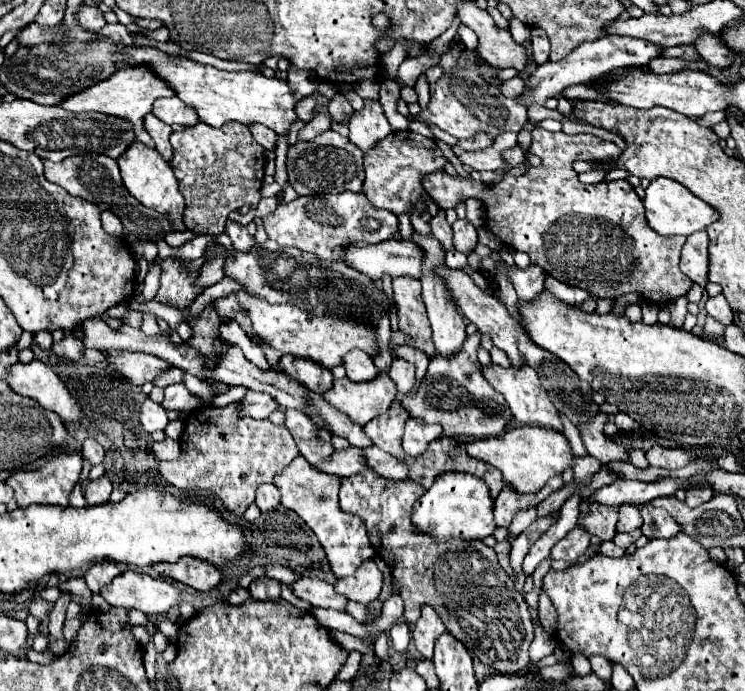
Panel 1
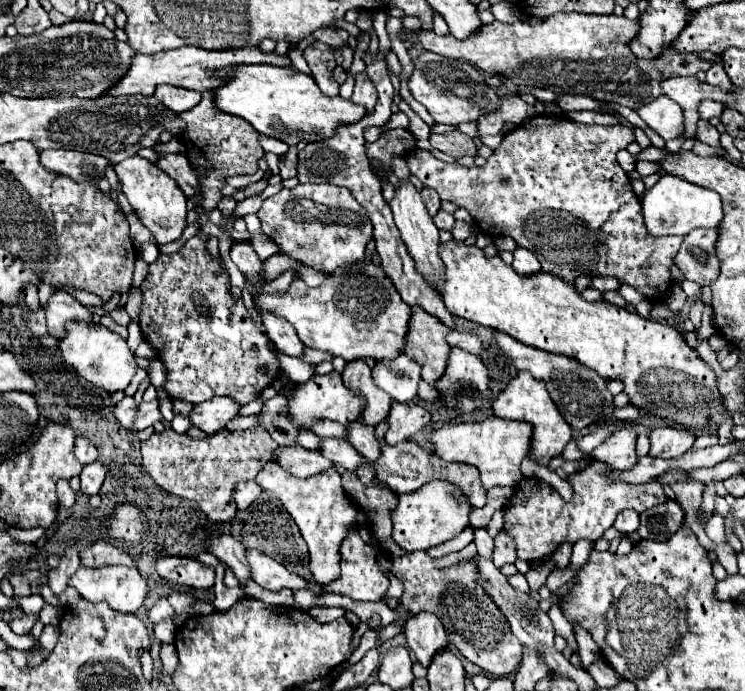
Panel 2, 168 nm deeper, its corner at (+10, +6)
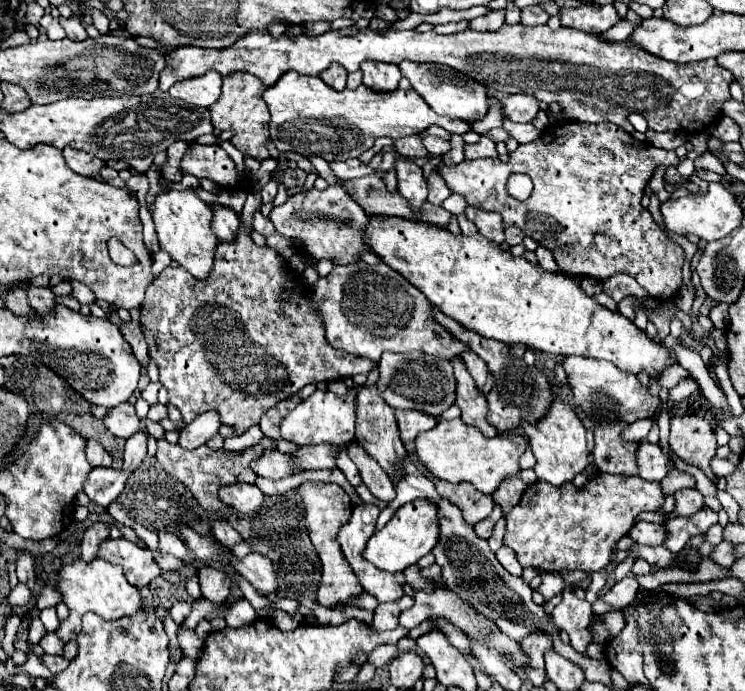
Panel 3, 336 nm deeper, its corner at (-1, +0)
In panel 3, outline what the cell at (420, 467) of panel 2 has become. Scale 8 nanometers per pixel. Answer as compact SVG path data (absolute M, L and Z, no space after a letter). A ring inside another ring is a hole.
M435 479L435 487L437 487L439 495L443 495L445 499L451 499L461 509L463 519L469 525L479 523L493 509L491 495L479 495L479 491L475 491L475 487L471 487L471 483L449 485L449 483L443 483L443 481Z

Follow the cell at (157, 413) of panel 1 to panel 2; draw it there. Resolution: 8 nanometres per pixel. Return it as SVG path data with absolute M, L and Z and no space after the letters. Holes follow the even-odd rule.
M124 397L124 399L116 405L116 411L114 411L116 419L118 419L120 425L126 427L126 429L130 429L130 427L134 425L136 413L138 413L138 405L136 405L134 397Z

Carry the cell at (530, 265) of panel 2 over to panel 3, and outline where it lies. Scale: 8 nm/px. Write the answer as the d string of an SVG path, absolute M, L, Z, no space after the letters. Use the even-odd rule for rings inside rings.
M537 247L535 253L537 253L539 265L541 265L545 271L559 271L559 267L557 267L557 263L555 263L555 259L553 259L553 253L547 251L547 247Z

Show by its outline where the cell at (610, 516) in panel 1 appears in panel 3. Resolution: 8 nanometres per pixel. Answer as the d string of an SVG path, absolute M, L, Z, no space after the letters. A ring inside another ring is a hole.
M595 475L585 489L577 489L573 483L555 487L547 481L537 481L527 487L523 499L517 507L511 509L507 517L507 531L503 545L511 547L517 555L517 561L523 567L535 567L539 571L563 571L563 569L581 569L581 571L601 571L611 561L611 547L629 533L635 523L635 517L643 511L657 511L663 505L665 497L659 483L643 481L641 477L621 477L621 475Z

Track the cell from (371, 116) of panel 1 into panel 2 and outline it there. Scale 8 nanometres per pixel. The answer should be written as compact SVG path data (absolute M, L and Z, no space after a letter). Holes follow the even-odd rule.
M360 73L356 77L356 85L354 85L354 93L352 93L352 101L356 105L362 105L366 109L366 115L374 113L374 105L376 105L376 89L372 85L372 81L368 79L366 73Z

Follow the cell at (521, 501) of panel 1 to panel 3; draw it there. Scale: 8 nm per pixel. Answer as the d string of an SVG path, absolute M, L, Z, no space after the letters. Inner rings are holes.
M495 505L493 511L491 511L491 515L485 517L483 521L479 521L479 523L475 525L475 533L477 533L481 539L489 539L489 537L491 537L491 531L493 531L493 527L495 527L495 523L497 523L501 517L503 517L501 507Z

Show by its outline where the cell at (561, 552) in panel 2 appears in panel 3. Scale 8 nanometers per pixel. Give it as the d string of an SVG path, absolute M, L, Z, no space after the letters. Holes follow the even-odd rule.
M565 589L561 597L563 597L561 603L551 613L553 623L569 635L571 647L577 653L587 655L587 647L591 645L591 633L587 629L591 623L591 613L593 613L591 603L577 599L573 595L573 589Z

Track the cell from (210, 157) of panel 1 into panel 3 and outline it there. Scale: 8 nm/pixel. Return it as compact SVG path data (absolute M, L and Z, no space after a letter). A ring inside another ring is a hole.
M235 71L233 75L227 75L223 79L223 93L219 97L219 101L215 101L211 105L211 117L213 117L213 125L219 131L225 129L235 129L237 135L231 137L231 143L241 151L247 153L251 157L255 157L257 161L263 161L269 157L269 151L265 147L265 141L269 137L269 111L267 105L263 101L263 91L267 87L263 87L263 81L259 81L259 77L247 73L247 71Z

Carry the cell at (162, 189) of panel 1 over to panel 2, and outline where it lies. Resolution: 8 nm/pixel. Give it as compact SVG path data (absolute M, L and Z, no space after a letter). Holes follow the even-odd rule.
M132 155L126 161L116 163L114 171L122 185L122 193L126 195L134 211L140 215L140 221L144 223L144 227L148 227L154 233L158 245L176 241L186 227L186 211L188 211L186 197L182 189L176 185L176 181L168 177L160 167L156 167L154 163L150 163L140 155Z

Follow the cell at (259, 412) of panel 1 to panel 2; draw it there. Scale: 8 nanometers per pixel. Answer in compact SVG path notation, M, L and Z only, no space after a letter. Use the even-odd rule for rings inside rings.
M212 397L200 405L194 405L190 421L204 433L216 433L216 429L222 429L230 419L238 415L238 411L240 403L232 397Z

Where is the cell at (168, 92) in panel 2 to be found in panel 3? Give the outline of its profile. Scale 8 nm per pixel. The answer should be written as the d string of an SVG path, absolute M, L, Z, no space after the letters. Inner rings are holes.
M213 69L201 77L191 77L191 79L183 79L179 83L175 83L169 89L169 93L171 93L171 97L183 99L191 105L209 107L221 95L221 81L223 81L223 77Z

